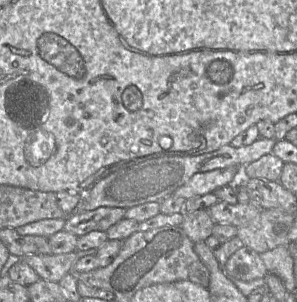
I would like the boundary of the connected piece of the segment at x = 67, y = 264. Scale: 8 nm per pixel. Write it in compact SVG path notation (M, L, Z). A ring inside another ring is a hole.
M75 250L65 254L29 254L21 260L32 267L41 279L59 282L67 273L72 272L77 259L77 250Z

